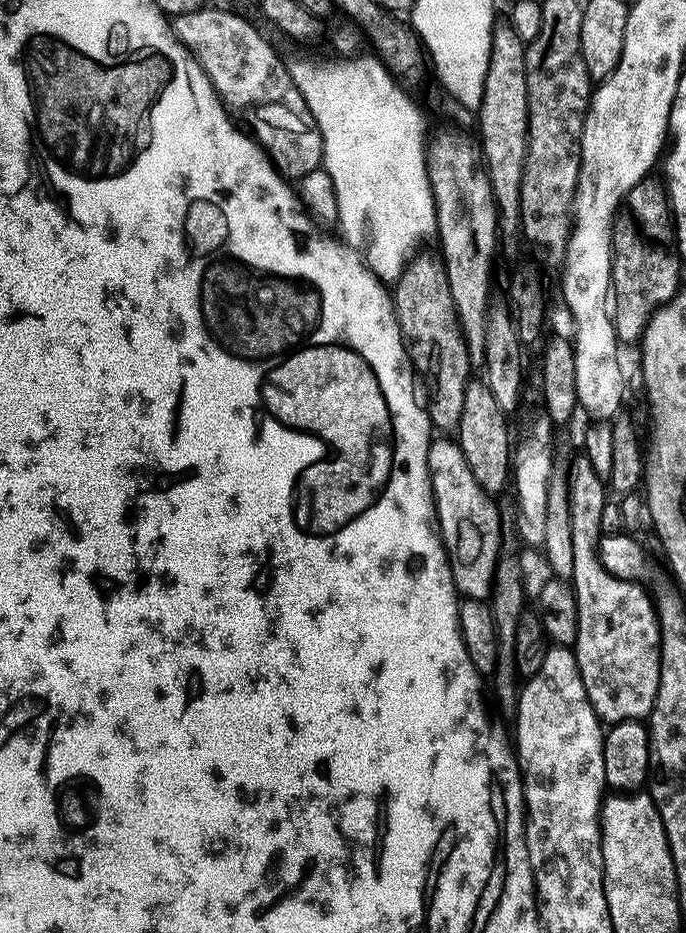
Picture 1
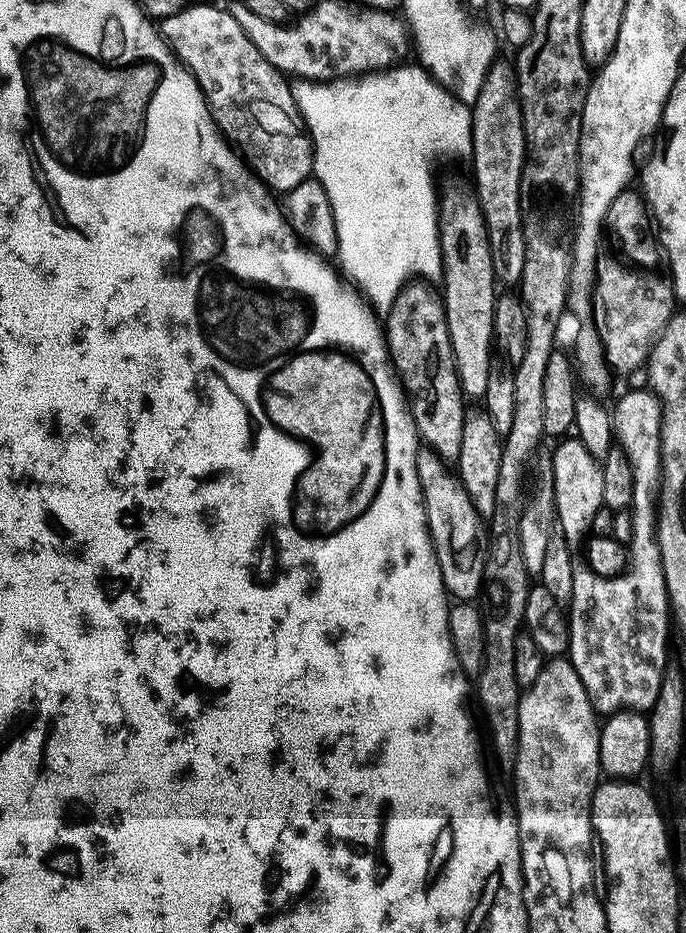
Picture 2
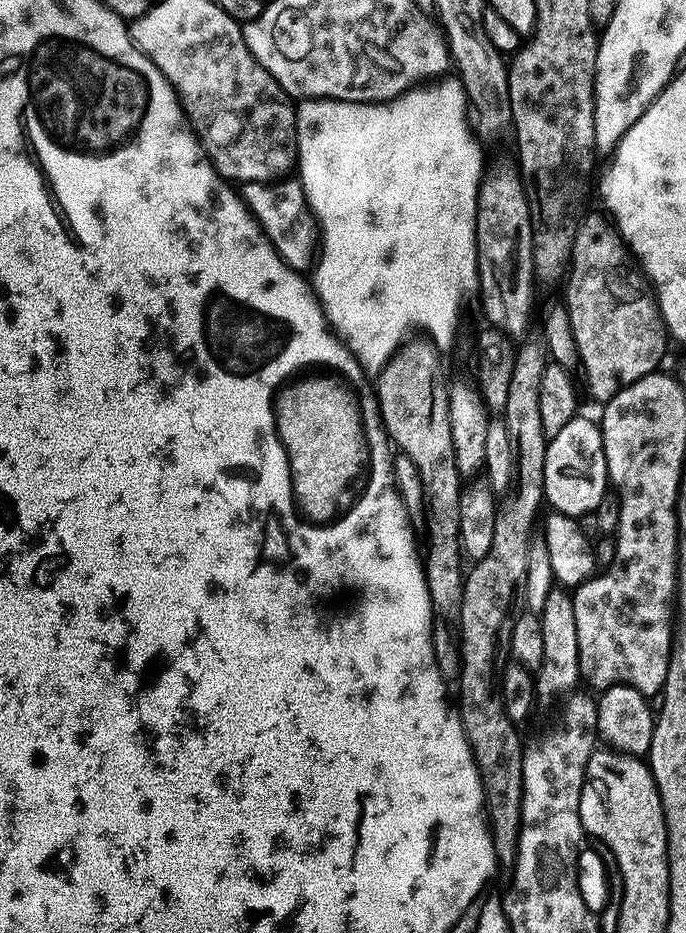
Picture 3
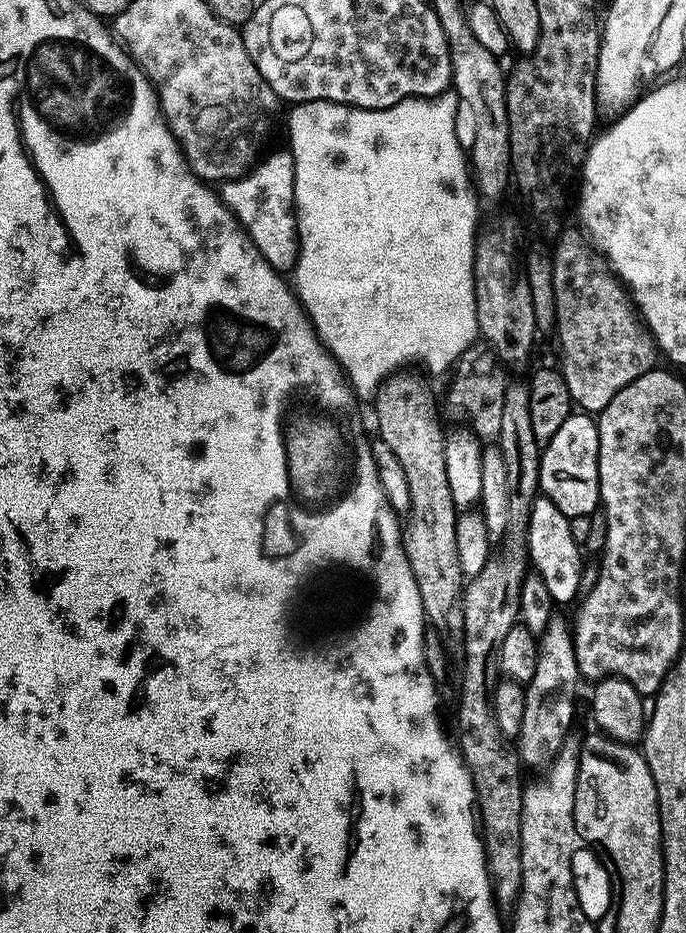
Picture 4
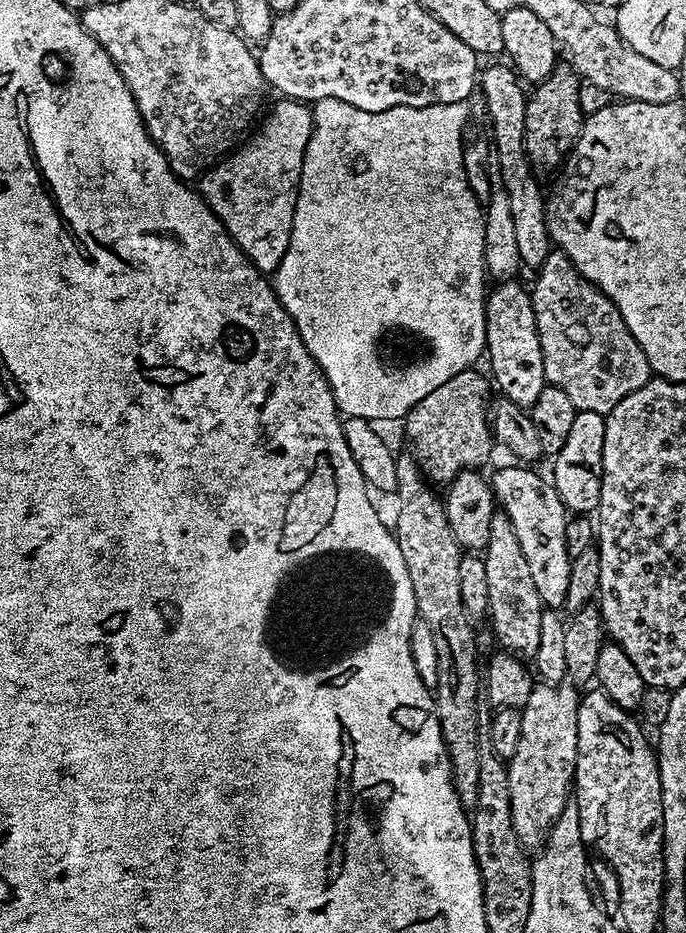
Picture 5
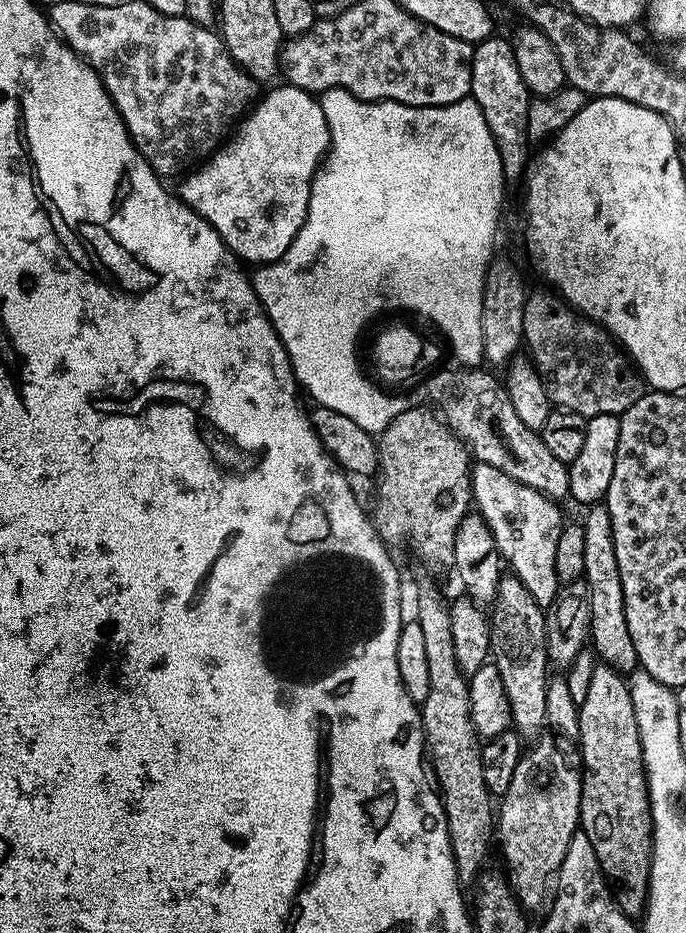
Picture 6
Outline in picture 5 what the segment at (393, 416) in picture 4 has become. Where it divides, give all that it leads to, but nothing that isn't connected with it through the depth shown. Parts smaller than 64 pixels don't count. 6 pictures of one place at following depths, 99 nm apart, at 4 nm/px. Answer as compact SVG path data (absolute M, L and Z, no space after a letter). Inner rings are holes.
M349 416L344 420L344 437L346 438L346 446L350 446L350 454L354 454L354 462L358 462L358 470L362 470L364 475L364 481L368 483L369 489L380 492L392 492L396 488L396 496L400 499L400 513L396 516L396 524L394 523L394 535L398 546L402 550L402 558L406 558L406 570L410 570L410 586L414 586L414 602L416 603L416 614L419 620L426 622L426 626L430 626L430 630L434 630L434 638L436 639L436 645L438 646L438 682L434 689L434 699L436 702L436 717L440 720L440 729L442 730L442 738L444 739L444 745L448 751L448 760L452 764L452 785L456 788L456 793L460 799L461 804L465 809L471 810L476 806L476 799L478 798L478 766L480 765L480 749L478 747L478 741L481 739L481 729L476 726L476 709L478 707L478 701L476 701L476 692L478 696L478 687L481 683L481 675L476 674L476 640L472 637L472 624L473 621L466 614L464 607L462 606L462 581L458 578L458 570L460 569L460 557L462 555L462 549L460 544L454 538L454 534L450 530L450 522L446 518L446 510L444 509L444 502L441 493L436 493L431 483L426 479L421 467L416 462L416 457L412 454L407 456L400 456L396 460L394 453L388 449L388 444L375 432L373 425L367 420L358 418L357 416Z

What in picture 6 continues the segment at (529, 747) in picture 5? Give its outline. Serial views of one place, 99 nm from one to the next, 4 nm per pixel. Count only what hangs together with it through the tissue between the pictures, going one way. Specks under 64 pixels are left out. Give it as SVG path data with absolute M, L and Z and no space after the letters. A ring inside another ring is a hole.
M544 734L535 741L532 749L525 751L521 755L517 768L514 769L514 778L510 782L510 790L498 804L498 844L500 840L500 852L504 855L503 871L508 877L508 884L512 888L512 893L516 895L516 901L520 903L521 908L529 913L547 909L552 903L553 896L556 895L556 879L558 870L562 866L562 858L566 858L566 850L570 846L570 838L579 829L580 826L580 799L582 798L582 761L577 745L571 739L565 738L559 734Z

